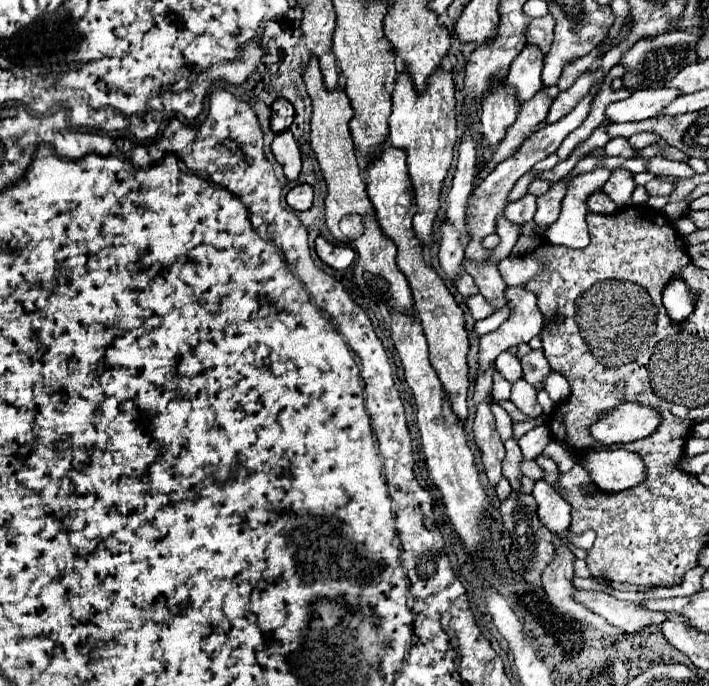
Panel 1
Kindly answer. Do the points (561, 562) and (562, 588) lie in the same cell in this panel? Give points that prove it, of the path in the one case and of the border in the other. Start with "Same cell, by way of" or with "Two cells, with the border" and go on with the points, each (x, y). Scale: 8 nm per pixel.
Same cell, by way of (559, 575)

